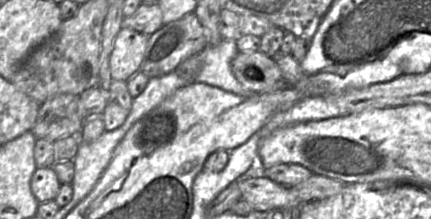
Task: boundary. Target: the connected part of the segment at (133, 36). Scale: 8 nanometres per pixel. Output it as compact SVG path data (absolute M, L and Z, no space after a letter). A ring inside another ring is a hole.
M121 28L109 56L112 80L128 81L138 71L144 58L149 36L131 28Z

